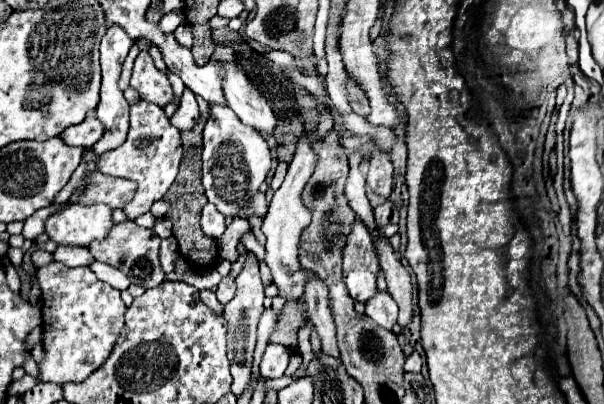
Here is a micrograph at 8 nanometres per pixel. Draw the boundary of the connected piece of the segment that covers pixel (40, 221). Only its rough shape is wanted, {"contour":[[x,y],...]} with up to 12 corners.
{"contour":[[52,203],[24,221],[24,235],[30,241],[44,233],[50,215],[68,203]]}

